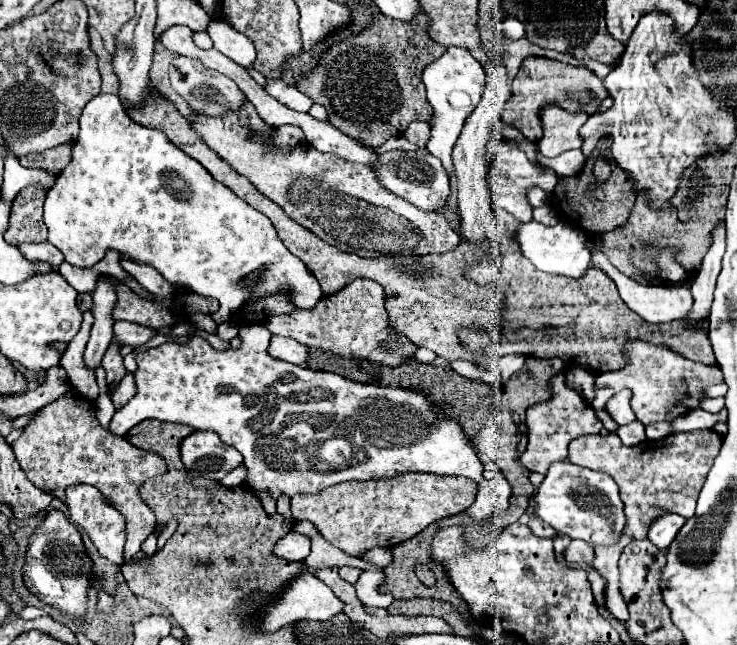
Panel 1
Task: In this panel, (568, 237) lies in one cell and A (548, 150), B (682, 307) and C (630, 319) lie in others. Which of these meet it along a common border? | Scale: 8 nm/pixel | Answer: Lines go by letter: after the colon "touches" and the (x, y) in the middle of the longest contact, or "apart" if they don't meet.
A: apart
B: touches (587, 250)
C: touches (537, 267)

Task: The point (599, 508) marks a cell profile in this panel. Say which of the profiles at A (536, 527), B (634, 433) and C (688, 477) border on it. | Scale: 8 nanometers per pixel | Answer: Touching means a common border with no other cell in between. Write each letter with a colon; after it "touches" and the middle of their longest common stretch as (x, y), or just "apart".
A: touches (543, 520)
B: apart
C: touches (612, 479)

